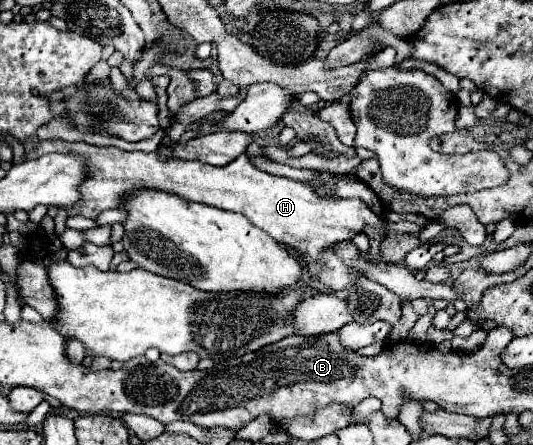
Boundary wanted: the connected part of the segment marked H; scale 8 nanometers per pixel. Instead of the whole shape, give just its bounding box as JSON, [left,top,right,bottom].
[24,140,422,268]

